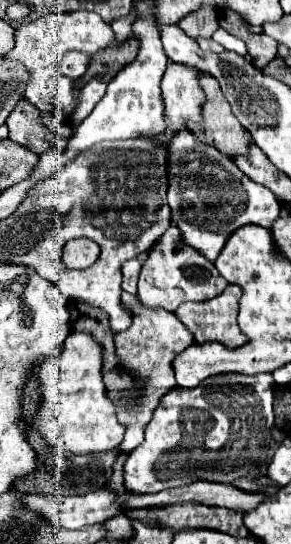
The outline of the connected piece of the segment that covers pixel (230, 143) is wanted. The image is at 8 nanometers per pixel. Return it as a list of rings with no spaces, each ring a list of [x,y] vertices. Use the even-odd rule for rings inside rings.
[[[204,73],[200,77],[200,87],[206,95],[206,103],[202,105],[202,123],[188,123],[186,127],[190,131],[202,131],[206,135],[206,143],[214,145],[220,153],[246,153],[250,133],[246,133],[246,129],[242,129],[238,119],[232,115],[230,105],[226,105],[226,99],[218,89],[218,81],[214,81],[210,73]]]

